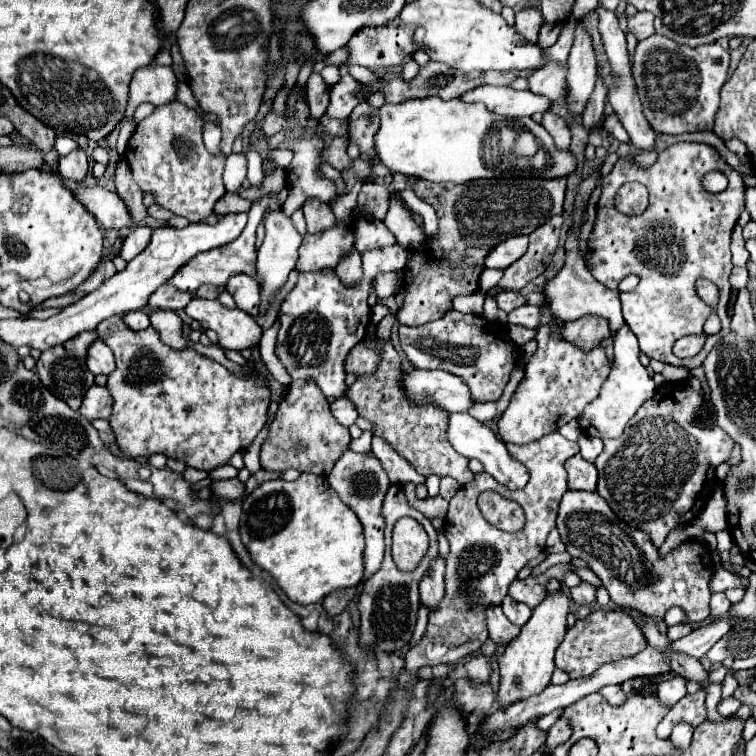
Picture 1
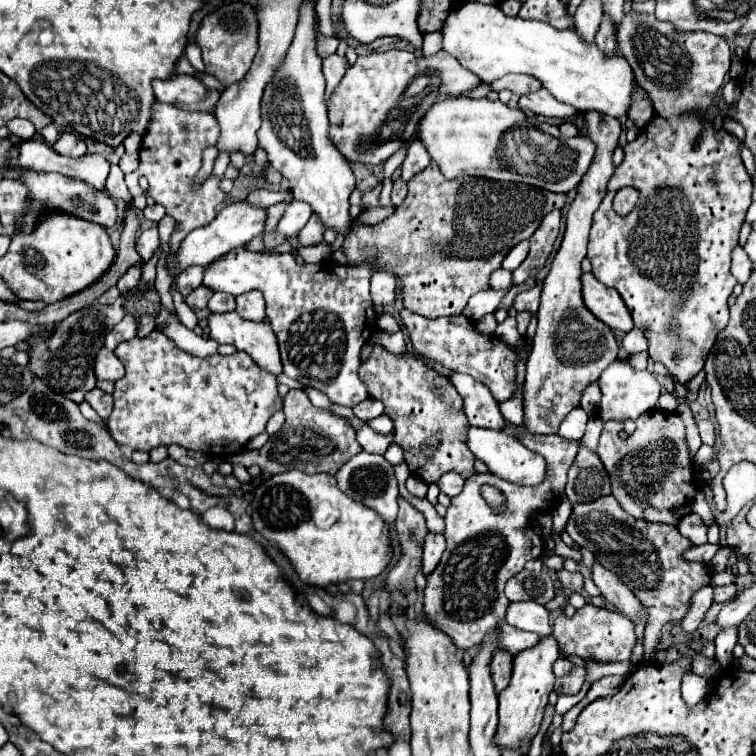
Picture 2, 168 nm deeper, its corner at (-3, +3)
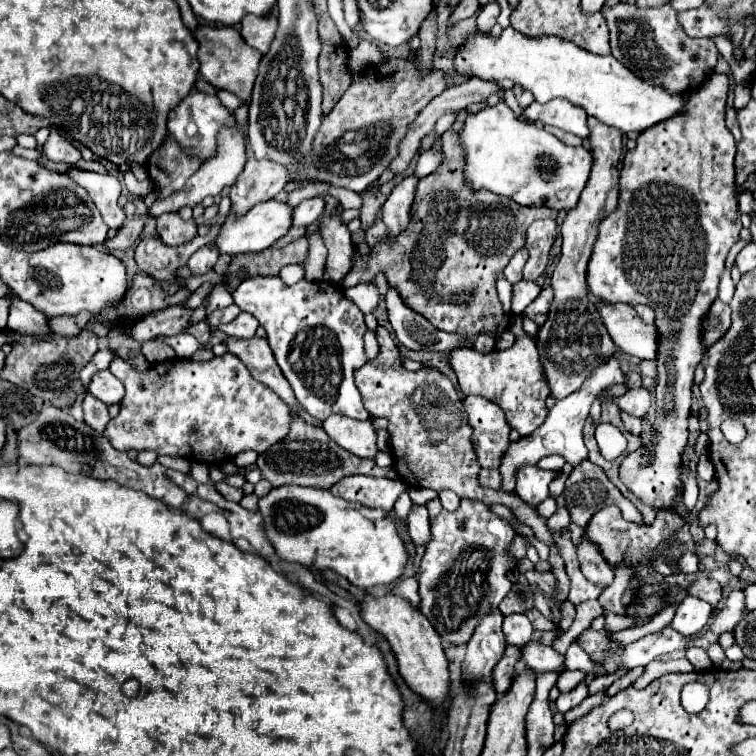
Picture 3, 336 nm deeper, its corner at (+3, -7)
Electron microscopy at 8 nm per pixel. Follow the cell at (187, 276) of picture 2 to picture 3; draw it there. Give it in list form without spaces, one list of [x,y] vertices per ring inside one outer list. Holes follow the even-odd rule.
[[[210,242],[210,244],[202,246],[200,250],[196,250],[196,252],[190,256],[188,268],[192,270],[192,274],[204,274],[204,272],[208,272],[208,270],[214,268],[218,256],[220,256],[220,254],[216,254],[216,246],[212,246],[212,242]]]

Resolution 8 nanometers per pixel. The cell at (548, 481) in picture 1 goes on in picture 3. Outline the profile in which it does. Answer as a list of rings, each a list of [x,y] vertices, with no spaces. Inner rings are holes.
[[[462,500],[460,508],[456,512],[442,510],[436,518],[430,520],[430,532],[432,538],[426,546],[426,554],[420,564],[420,612],[432,622],[436,632],[442,640],[450,644],[466,644],[478,626],[478,622],[488,614],[492,608],[498,608],[500,600],[510,592],[512,582],[506,578],[506,572],[514,566],[514,558],[506,552],[508,544],[514,540],[516,532],[512,526],[490,512],[490,508],[482,502]]]

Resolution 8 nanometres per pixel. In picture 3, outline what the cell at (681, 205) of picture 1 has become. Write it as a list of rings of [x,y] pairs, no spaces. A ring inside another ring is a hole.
[[[714,72],[692,96],[688,102],[688,110],[684,114],[678,114],[674,118],[670,118],[668,122],[660,122],[656,126],[652,126],[650,130],[644,130],[638,136],[638,146],[636,150],[628,150],[628,154],[624,156],[624,166],[620,170],[620,202],[618,202],[618,210],[612,212],[610,216],[606,216],[600,224],[600,234],[598,240],[594,244],[594,252],[588,264],[588,286],[590,292],[602,300],[608,302],[626,302],[626,304],[646,304],[656,312],[656,326],[660,332],[660,342],[658,342],[658,386],[656,386],[656,422],[652,424],[652,440],[650,444],[644,444],[642,448],[638,448],[636,454],[628,454],[622,460],[620,466],[620,480],[624,482],[624,486],[644,504],[656,508],[656,510],[676,510],[678,508],[678,496],[682,492],[682,454],[684,448],[688,446],[688,416],[690,416],[690,406],[692,406],[692,384],[694,384],[694,368],[698,362],[704,360],[704,344],[702,344],[702,334],[700,334],[700,322],[704,318],[704,314],[708,312],[710,304],[714,302],[714,298],[718,296],[718,282],[720,276],[724,272],[724,260],[728,256],[728,250],[734,246],[734,242],[738,242],[738,234],[742,230],[742,222],[740,222],[740,214],[738,214],[738,202],[736,202],[736,186],[734,186],[734,154],[736,154],[736,142],[732,138],[732,134],[726,128],[724,122],[724,108],[726,108],[726,98],[728,98],[728,74],[718,74]]]

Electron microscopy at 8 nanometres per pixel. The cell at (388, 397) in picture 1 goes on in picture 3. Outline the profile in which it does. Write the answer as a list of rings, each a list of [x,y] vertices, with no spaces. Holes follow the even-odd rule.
[[[386,328],[376,330],[380,344],[380,354],[374,360],[368,360],[360,370],[356,370],[356,388],[362,394],[364,408],[372,418],[388,418],[392,460],[398,480],[416,488],[432,490],[452,490],[458,498],[478,500],[484,504],[504,504],[517,516],[521,523],[531,527],[535,537],[550,547],[550,566],[556,578],[556,598],[560,604],[566,600],[570,590],[570,578],[564,570],[564,560],[558,554],[558,548],[552,540],[552,534],[543,519],[534,509],[525,504],[516,494],[504,494],[492,488],[482,488],[478,484],[478,460],[470,442],[472,426],[468,424],[468,414],[464,410],[462,398],[452,382],[434,368],[422,368],[418,372],[408,372],[402,366],[398,344],[386,332]]]

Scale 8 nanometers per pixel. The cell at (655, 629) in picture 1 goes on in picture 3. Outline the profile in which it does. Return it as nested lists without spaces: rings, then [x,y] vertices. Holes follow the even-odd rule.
[[[582,536],[576,550],[578,550],[578,560],[584,570],[584,576],[594,584],[608,586],[614,578],[614,568],[612,564],[606,562],[606,558],[602,558],[598,546],[594,542],[588,542],[588,538]]]

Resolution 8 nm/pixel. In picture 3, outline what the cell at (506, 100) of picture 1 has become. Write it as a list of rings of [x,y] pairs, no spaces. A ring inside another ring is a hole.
[[[558,98],[558,100],[546,102],[546,104],[532,102],[524,110],[524,116],[530,122],[556,126],[564,132],[576,134],[580,138],[588,138],[588,124],[586,124],[584,110],[580,110],[580,106],[572,106],[572,102],[568,102],[568,100]]]

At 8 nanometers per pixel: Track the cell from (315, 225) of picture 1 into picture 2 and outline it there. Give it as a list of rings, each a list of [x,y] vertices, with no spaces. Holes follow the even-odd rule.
[[[314,214],[310,216],[308,224],[302,228],[302,232],[298,234],[298,244],[300,246],[310,246],[310,244],[318,244],[318,240],[322,242],[322,234],[326,232],[326,228],[322,228],[322,220],[318,220]]]

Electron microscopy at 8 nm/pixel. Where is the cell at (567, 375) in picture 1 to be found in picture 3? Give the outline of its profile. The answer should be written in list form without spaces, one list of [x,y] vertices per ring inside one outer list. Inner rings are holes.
[[[588,116],[590,128],[590,152],[594,154],[594,166],[590,172],[590,180],[580,196],[576,208],[568,210],[568,216],[562,224],[562,258],[552,274],[552,288],[554,288],[554,302],[550,306],[548,320],[540,326],[538,332],[538,352],[540,362],[544,366],[550,390],[554,398],[566,398],[568,394],[576,392],[586,376],[592,374],[596,366],[600,366],[608,356],[614,354],[616,346],[598,314],[598,308],[588,300],[588,284],[586,284],[586,270],[588,258],[592,256],[592,246],[596,242],[598,226],[604,216],[616,210],[618,206],[618,162],[622,154],[622,132],[596,122],[596,118]]]

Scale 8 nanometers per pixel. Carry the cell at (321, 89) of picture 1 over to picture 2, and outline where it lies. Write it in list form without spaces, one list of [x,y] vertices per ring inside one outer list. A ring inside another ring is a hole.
[[[336,54],[328,56],[322,62],[322,72],[324,72],[324,78],[326,78],[326,94],[324,94],[324,100],[330,102],[330,96],[332,96],[334,88],[338,86],[338,82],[342,80],[342,76],[346,72],[346,58],[340,58]]]

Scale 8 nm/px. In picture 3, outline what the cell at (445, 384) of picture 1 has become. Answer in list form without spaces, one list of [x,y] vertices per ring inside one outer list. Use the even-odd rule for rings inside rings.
[[[468,396],[464,400],[464,408],[474,428],[472,444],[478,456],[478,464],[488,470],[498,468],[504,452],[508,450],[508,434],[512,430],[504,412],[482,396]]]

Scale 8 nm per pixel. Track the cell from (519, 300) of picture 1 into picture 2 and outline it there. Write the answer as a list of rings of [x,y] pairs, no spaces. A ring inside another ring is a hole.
[[[534,286],[534,288],[530,288],[530,290],[526,290],[526,292],[520,292],[516,298],[514,298],[514,302],[512,302],[512,308],[514,310],[530,310],[530,312],[536,312],[538,310],[538,304],[540,304],[540,286]]]

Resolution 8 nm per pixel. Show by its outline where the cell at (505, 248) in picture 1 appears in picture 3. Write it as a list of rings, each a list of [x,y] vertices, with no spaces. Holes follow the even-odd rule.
[[[520,248],[520,250],[512,256],[512,260],[508,262],[508,266],[504,268],[506,278],[508,278],[512,284],[516,284],[516,282],[522,280],[522,268],[524,268],[526,260],[528,260],[528,250],[526,250],[526,248]]]

